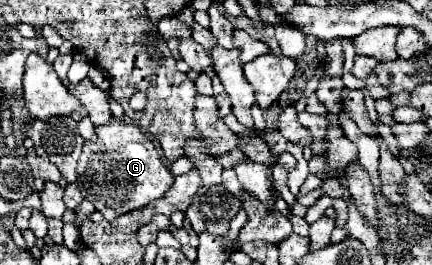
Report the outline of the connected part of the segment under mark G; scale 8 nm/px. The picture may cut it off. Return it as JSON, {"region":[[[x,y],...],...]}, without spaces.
{"region":[[[114,118],[104,127],[96,127],[96,133],[98,141],[86,141],[82,147],[76,167],[76,183],[82,195],[94,203],[106,221],[112,221],[132,209],[146,207],[172,187],[174,175],[164,165],[158,149],[138,126]]]}

